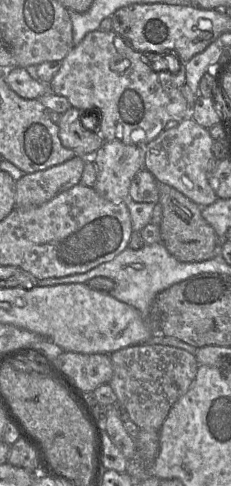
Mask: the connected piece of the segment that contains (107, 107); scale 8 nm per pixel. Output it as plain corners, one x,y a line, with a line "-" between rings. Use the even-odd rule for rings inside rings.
113,31
89,32
83,40
74,46
60,62
60,68
50,81
49,90
57,95
64,96
73,108
84,112
88,118
95,117
94,130
104,141
119,140
125,144
144,148
162,131
178,125
189,117
189,105
183,95
186,69
185,63
180,61
177,72
163,71
169,69
172,59
165,59
168,55
160,53
143,53
134,50
125,40

